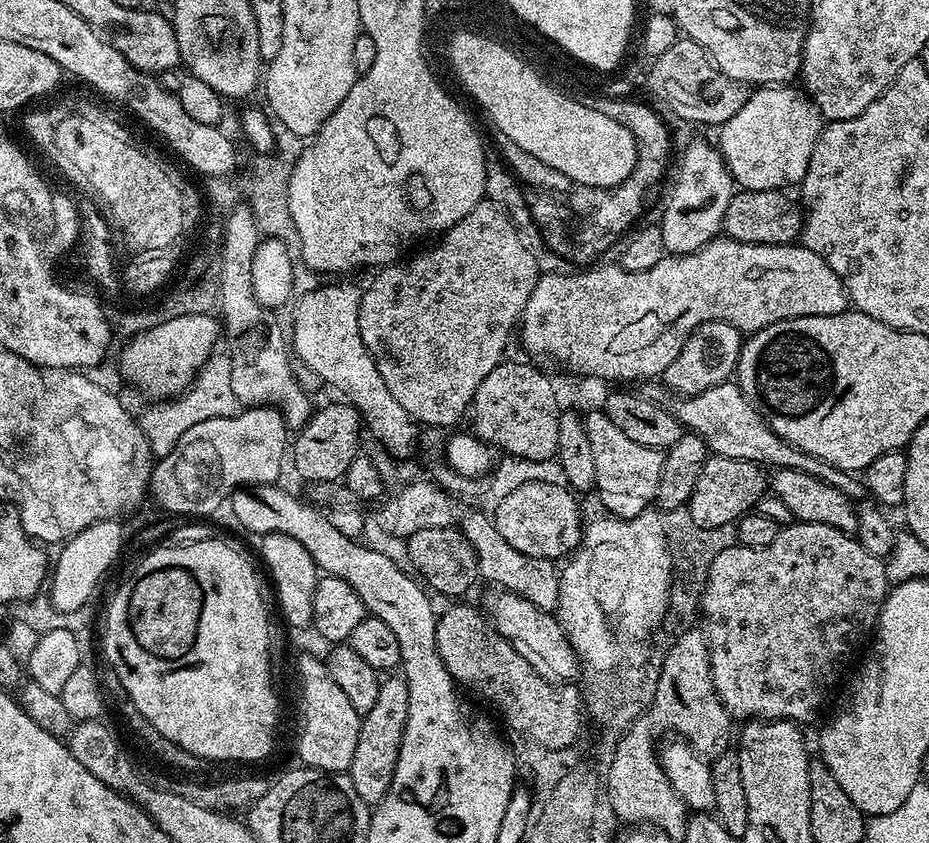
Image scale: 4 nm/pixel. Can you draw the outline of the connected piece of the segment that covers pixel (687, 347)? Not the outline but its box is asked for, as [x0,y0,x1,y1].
[662,320,745,397]

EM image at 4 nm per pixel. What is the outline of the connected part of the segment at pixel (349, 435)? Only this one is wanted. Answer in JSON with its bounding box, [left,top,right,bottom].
[290,402,362,484]

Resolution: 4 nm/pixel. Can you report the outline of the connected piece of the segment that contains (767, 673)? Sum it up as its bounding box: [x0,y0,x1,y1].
[699,522,890,722]

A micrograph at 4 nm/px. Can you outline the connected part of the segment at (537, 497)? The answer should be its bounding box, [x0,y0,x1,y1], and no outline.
[494,481,582,561]

